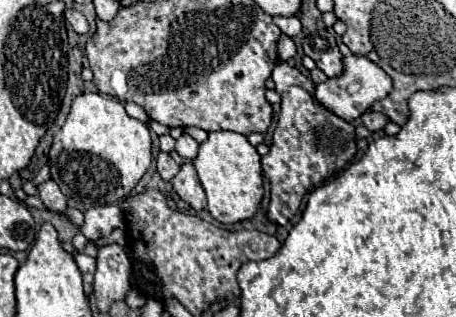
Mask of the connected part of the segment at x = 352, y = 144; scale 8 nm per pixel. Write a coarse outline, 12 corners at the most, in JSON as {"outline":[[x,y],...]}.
{"outline":[[287,62],[271,74],[281,114],[269,154],[267,218],[357,152],[355,128],[323,108]]}

